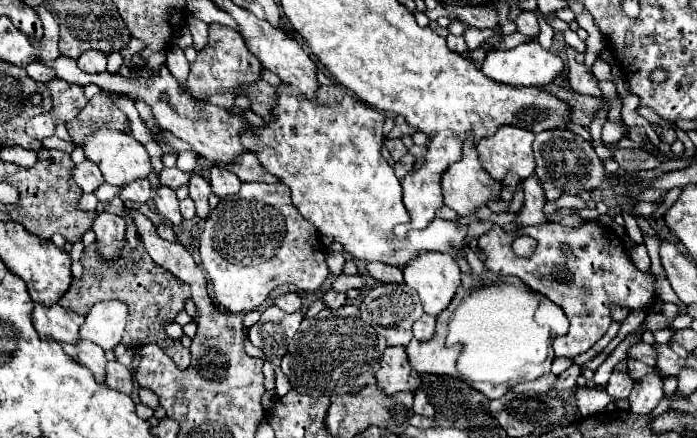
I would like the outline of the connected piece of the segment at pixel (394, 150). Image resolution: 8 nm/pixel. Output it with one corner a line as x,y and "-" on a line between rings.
397,138
397,140
385,140
385,146
387,146
387,150
391,152
391,156
393,156
393,160
399,160
401,156
405,156
407,154
407,148
405,148
405,144

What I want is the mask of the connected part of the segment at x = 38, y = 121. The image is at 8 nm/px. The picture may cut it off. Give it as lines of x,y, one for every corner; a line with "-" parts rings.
41,114
41,116
35,116
27,122
27,134
31,138
37,138
37,140
45,140
49,136
55,134
55,118
51,114

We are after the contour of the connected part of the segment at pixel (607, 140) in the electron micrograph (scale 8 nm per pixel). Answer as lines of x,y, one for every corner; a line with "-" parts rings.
605,122
603,124
603,144
615,144
615,142
619,142
621,138
625,136
625,126
619,126
619,124
615,124
615,122

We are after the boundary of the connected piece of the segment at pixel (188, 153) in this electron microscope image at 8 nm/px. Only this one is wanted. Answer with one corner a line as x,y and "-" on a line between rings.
183,150
179,152
179,158
177,158
177,168
183,168
187,172
193,172
199,164
199,154
195,150

